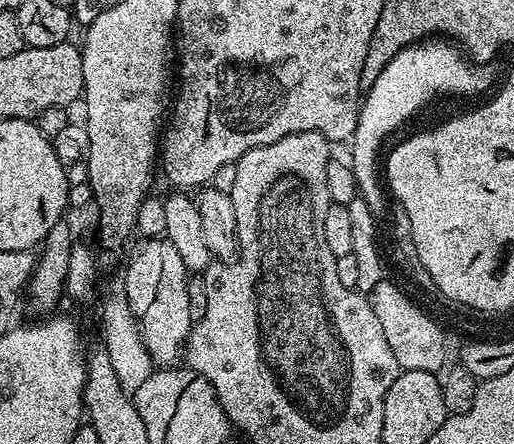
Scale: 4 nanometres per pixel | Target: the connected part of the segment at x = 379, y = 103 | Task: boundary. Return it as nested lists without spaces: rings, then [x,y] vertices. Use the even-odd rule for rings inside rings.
[[[425,40],[407,46],[398,52],[398,56],[394,56],[394,60],[390,60],[390,64],[386,64],[386,68],[382,68],[378,80],[374,80],[372,87],[363,95],[356,131],[350,139],[350,165],[358,180],[359,197],[370,203],[374,212],[380,212],[384,206],[384,194],[386,198],[386,190],[382,185],[380,145],[407,118],[414,117],[427,102],[443,94],[480,94],[483,90],[491,91],[492,81],[496,78],[494,67],[492,64],[477,64],[469,60],[451,41]]]

